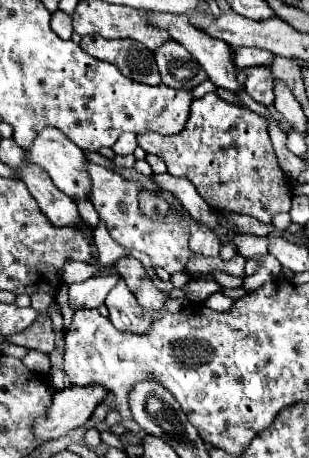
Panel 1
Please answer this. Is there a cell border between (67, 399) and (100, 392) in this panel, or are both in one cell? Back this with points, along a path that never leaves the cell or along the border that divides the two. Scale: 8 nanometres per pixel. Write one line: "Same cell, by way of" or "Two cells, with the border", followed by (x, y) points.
Same cell, by way of (84, 397)

